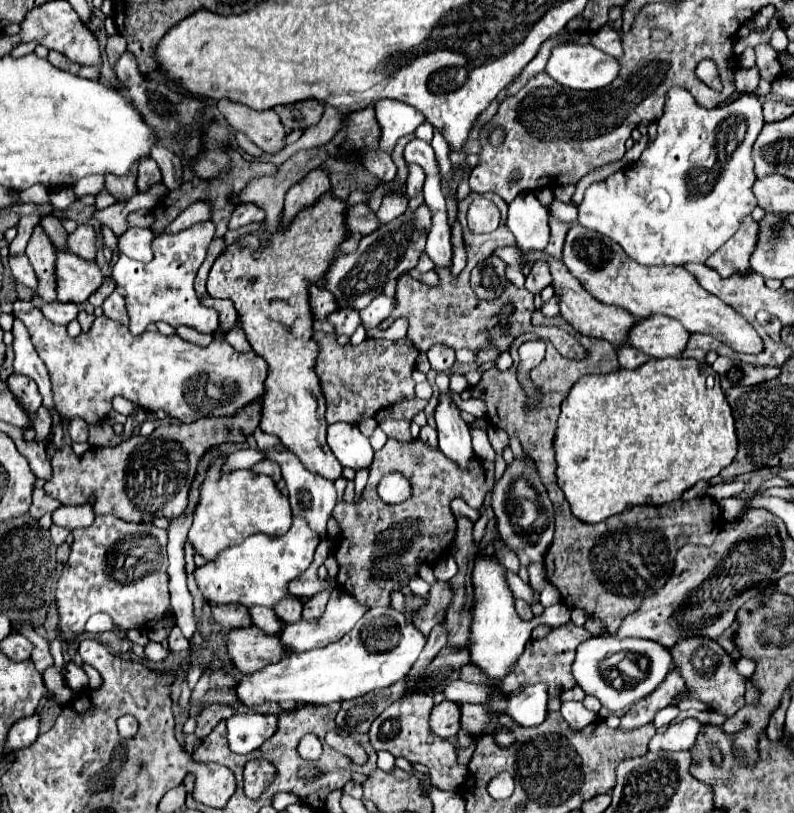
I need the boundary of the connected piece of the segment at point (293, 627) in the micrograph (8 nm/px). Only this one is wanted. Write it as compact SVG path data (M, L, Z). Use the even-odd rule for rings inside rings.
M335 590L321 618L313 622L299 620L295 624L287 624L283 628L281 642L293 652L327 646L329 642L335 642L345 632L349 632L365 612L365 604L357 602L357 598L345 594L345 590Z

